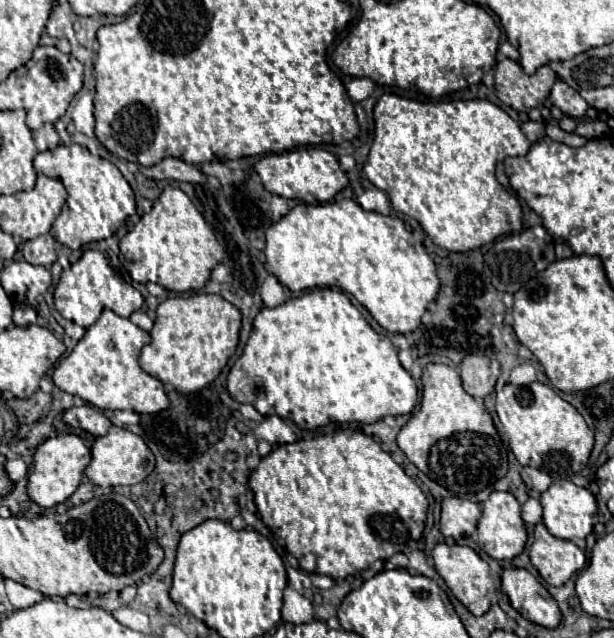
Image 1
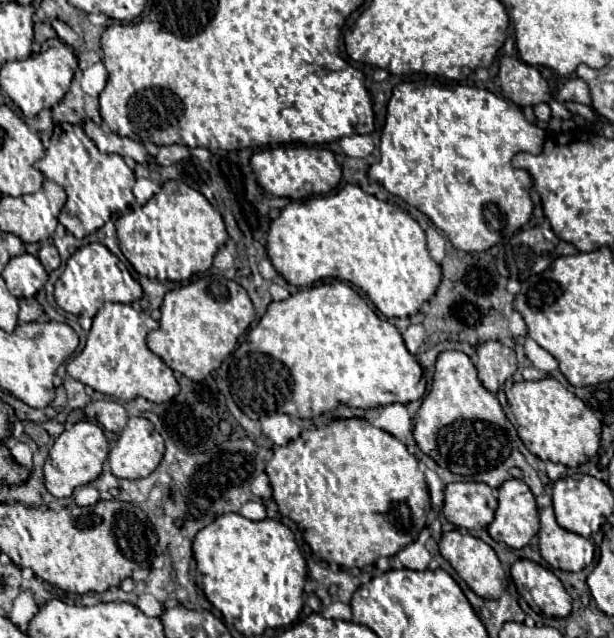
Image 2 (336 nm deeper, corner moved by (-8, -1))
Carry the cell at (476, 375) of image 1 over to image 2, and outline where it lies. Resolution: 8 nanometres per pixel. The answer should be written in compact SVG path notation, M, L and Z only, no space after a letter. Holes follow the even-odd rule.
M486 341L478 345L476 355L478 355L478 361L476 361L478 377L490 393L496 393L498 387L504 385L504 381L512 377L516 371L514 349L502 345L500 341Z

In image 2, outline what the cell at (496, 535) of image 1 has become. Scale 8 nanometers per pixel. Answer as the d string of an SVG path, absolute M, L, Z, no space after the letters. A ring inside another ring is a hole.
M508 479L498 489L498 509L488 533L512 549L522 549L538 533L538 507L530 487L520 479Z

